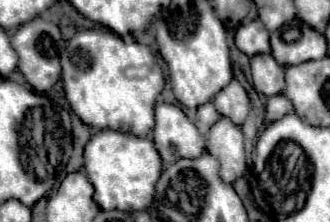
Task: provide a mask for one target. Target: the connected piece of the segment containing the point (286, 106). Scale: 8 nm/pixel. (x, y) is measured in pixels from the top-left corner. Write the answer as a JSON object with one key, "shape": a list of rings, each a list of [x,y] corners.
{"shape":[[[283,94],[271,96],[271,98],[267,100],[267,120],[275,122],[275,120],[283,118],[285,114],[293,114],[293,106],[291,106],[289,98],[285,98]]]}

